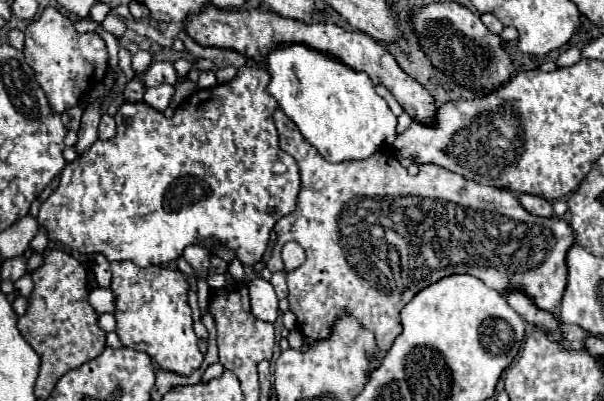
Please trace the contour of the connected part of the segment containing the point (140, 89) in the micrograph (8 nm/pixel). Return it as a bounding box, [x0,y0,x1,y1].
[123,76,144,102]

